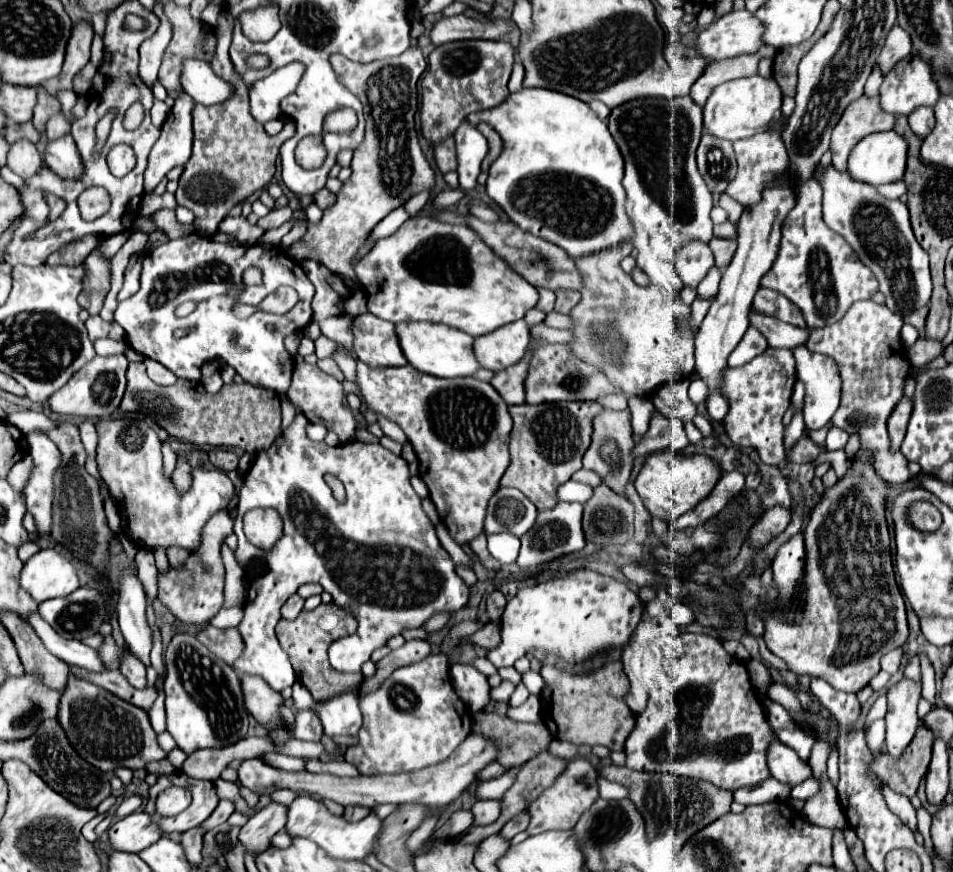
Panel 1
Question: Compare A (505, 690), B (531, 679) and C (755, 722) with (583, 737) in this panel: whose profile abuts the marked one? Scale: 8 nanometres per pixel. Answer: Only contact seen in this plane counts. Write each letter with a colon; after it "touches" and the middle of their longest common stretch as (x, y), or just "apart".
A: apart
B: touches (543, 682)
C: touches (629, 733)

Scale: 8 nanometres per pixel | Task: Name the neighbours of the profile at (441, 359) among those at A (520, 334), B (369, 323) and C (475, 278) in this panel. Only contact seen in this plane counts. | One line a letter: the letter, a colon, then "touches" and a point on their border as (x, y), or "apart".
A: touches (475, 355)
B: touches (400, 344)
C: touches (439, 323)

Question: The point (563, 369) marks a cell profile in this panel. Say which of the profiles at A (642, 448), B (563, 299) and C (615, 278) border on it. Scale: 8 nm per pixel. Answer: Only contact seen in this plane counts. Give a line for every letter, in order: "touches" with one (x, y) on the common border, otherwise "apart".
A: apart
B: apart
C: touches (597, 368)

